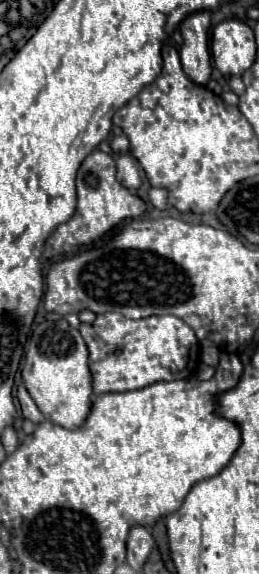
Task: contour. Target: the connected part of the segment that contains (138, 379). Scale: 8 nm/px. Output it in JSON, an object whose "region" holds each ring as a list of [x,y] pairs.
{"region":[[[103,313],[91,325],[81,323],[81,337],[89,349],[89,369],[93,393],[131,391],[157,381],[175,381],[195,375],[199,363],[199,341],[195,331],[175,315],[151,315],[145,319],[127,319],[121,313]]]}

